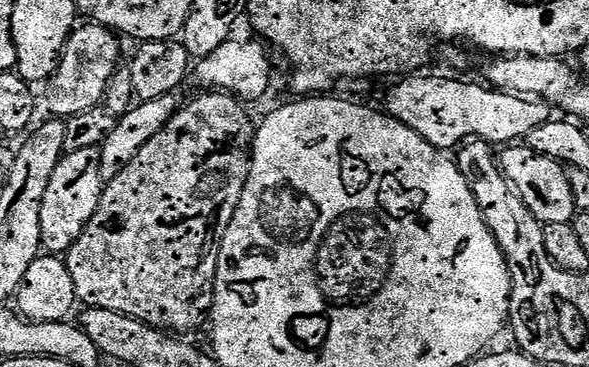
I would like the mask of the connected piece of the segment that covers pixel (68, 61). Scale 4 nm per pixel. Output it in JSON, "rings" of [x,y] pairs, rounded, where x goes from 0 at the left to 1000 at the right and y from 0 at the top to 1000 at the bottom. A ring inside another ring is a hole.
{"rings":[[[141,65],[121,87],[121,101],[110,117],[93,202],[76,232],[80,297],[87,305],[81,311],[93,324],[124,322],[153,297],[170,294],[182,264],[185,226],[205,177],[202,169],[204,104],[177,68]]]}

